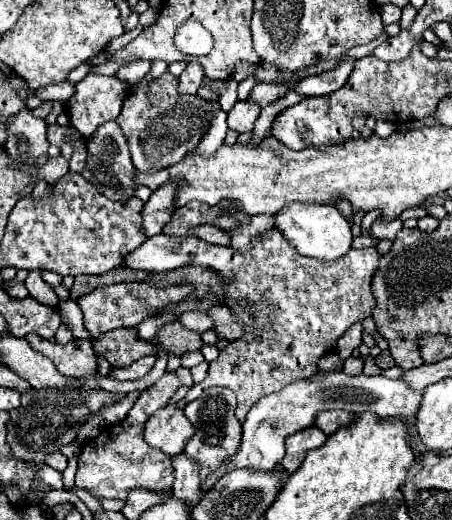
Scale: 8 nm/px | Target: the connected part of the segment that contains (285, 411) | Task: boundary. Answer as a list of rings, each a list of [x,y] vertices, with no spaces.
[[[332,371],[318,379],[296,379],[288,387],[282,387],[280,391],[276,391],[268,397],[262,397],[256,401],[256,405],[252,405],[246,421],[242,423],[244,435],[242,435],[240,451],[230,459],[230,463],[224,469],[210,475],[210,479],[204,487],[204,493],[216,483],[218,477],[222,477],[224,473],[228,473],[232,469],[238,469],[238,467],[272,469],[272,467],[276,467],[284,457],[284,439],[292,433],[298,433],[300,429],[312,427],[316,413],[320,413],[320,411],[328,411],[328,409],[346,409],[350,413],[370,411],[370,413],[376,413],[378,417],[412,419],[416,415],[420,399],[422,399],[422,393],[408,389],[404,381],[386,379],[382,375],[350,377],[342,371]]]

